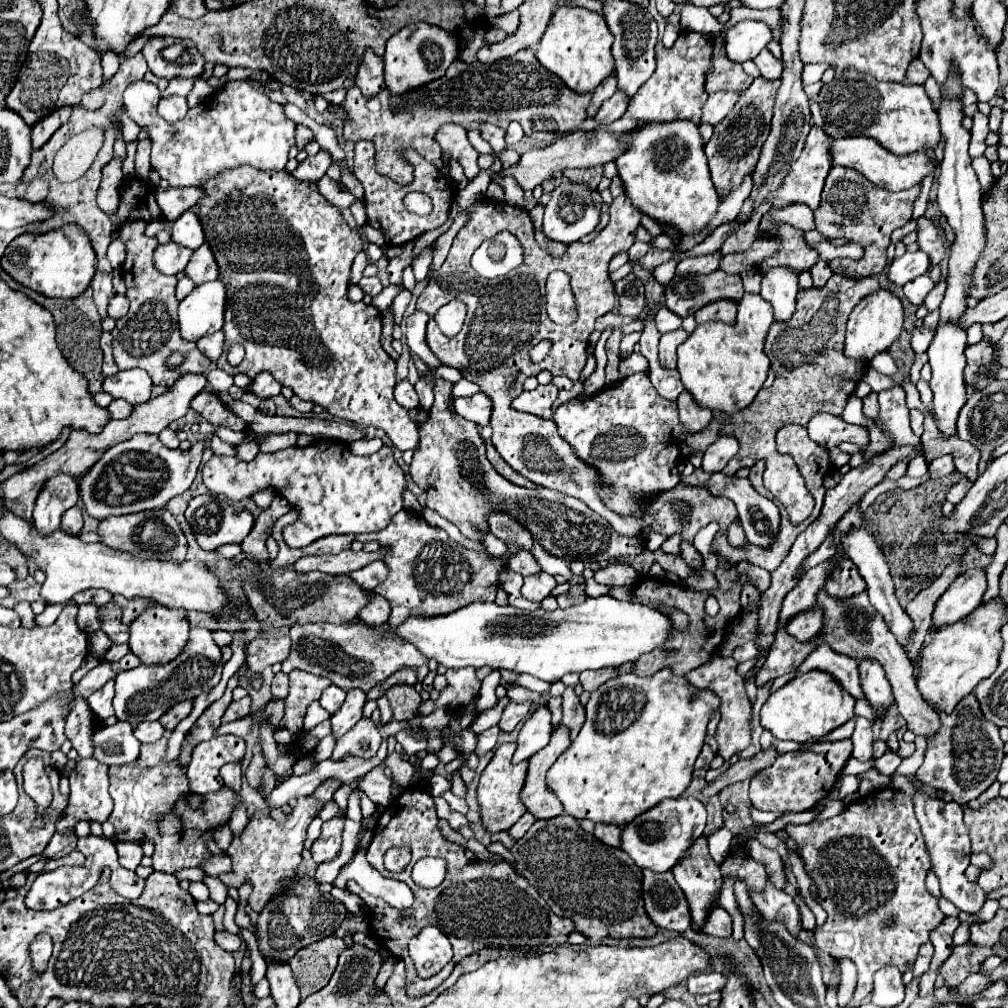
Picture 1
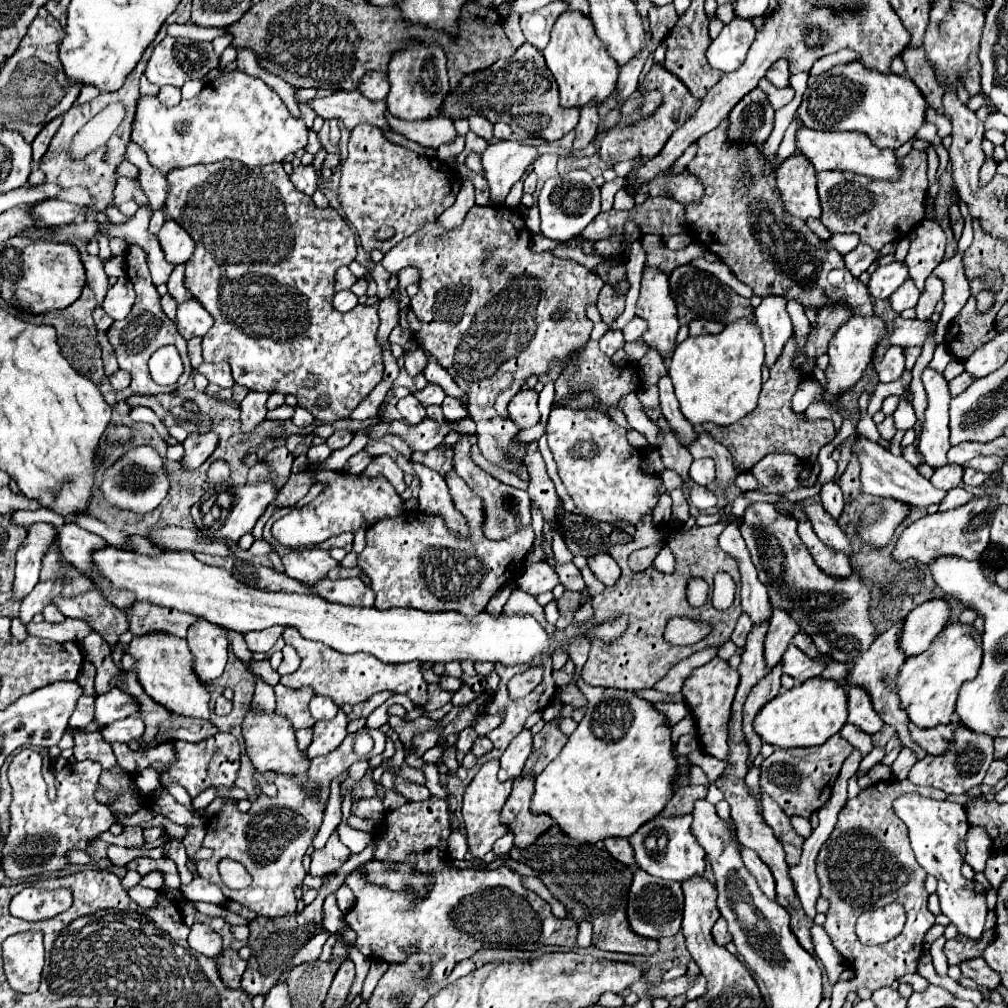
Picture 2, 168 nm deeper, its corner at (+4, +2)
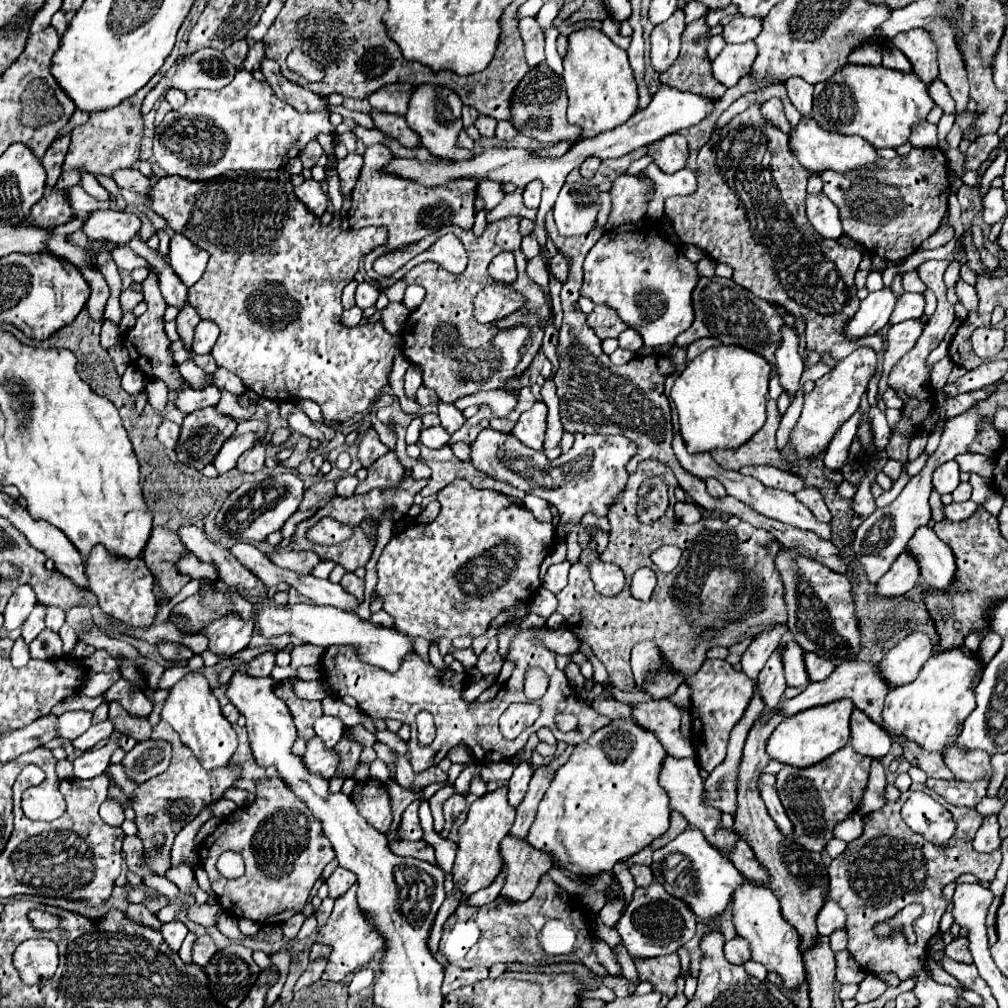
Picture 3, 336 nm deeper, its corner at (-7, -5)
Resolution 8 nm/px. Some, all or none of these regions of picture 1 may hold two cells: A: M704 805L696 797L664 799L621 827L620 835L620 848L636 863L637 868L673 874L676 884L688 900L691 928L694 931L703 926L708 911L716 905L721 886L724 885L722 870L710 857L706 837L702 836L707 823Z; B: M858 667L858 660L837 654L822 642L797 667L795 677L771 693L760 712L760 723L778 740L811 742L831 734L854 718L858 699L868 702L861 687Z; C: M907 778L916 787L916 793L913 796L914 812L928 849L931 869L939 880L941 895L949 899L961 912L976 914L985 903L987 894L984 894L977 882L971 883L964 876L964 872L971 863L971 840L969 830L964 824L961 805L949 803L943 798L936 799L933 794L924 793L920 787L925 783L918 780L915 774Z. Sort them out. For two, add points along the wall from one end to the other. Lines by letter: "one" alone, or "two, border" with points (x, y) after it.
A: two, border (701, 836), (689, 846), (687, 855), (670, 872)
B: two, border (796, 673), (803, 673), (812, 669), (823, 670), (834, 677), (856, 700)
C: one

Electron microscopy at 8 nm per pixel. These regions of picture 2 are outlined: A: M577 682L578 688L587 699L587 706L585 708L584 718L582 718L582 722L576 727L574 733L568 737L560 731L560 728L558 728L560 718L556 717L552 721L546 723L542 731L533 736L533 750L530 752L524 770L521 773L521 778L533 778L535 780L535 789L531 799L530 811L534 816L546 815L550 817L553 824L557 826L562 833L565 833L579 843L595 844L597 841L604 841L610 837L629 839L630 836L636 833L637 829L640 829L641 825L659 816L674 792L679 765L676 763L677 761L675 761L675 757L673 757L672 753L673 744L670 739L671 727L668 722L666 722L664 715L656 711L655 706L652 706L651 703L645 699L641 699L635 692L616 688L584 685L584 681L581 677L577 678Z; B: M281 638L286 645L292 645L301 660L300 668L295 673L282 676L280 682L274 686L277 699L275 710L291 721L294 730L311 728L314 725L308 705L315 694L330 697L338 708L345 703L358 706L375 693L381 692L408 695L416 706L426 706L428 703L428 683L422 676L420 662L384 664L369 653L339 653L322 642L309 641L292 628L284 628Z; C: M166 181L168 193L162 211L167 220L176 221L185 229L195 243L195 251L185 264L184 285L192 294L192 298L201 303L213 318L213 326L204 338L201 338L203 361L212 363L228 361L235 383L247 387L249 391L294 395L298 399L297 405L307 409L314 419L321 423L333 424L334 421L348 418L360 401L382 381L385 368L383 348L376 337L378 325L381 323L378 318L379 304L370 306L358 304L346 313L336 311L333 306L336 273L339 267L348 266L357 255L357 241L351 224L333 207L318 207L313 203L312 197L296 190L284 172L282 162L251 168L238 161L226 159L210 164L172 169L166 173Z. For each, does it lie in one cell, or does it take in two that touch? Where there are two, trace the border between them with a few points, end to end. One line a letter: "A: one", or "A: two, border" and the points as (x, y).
A: two, border (568, 737), (559, 753), (534, 779)
B: two, border (279, 683), (294, 688), (307, 685), (315, 693)
C: one

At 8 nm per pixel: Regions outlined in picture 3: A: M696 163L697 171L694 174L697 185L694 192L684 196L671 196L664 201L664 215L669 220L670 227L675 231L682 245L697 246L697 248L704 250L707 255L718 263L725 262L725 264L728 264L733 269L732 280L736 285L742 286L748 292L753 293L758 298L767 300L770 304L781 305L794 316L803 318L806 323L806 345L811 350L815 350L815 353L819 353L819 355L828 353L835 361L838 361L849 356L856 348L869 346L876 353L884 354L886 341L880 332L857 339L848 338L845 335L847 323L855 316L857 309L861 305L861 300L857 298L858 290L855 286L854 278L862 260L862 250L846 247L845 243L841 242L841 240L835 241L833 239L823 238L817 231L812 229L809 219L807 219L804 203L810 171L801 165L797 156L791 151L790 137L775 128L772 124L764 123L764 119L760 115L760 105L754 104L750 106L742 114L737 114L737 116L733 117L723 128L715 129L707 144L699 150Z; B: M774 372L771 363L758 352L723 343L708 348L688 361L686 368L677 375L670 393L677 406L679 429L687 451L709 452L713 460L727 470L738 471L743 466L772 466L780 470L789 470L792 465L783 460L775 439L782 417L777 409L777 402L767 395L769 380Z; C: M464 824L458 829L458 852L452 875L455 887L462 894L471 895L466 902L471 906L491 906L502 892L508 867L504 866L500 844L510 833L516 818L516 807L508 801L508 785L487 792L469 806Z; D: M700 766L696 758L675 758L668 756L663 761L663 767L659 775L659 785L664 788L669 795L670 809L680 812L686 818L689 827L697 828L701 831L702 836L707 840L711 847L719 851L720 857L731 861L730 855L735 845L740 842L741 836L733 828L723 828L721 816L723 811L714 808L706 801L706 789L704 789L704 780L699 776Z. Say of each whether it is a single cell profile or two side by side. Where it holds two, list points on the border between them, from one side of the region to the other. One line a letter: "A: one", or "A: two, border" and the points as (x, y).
A: one
B: two, border (768, 398), (765, 403), (765, 421), (752, 436), (739, 447), (714, 448), (710, 453)
C: two, border (503, 865), (487, 885), (471, 895)
D: one

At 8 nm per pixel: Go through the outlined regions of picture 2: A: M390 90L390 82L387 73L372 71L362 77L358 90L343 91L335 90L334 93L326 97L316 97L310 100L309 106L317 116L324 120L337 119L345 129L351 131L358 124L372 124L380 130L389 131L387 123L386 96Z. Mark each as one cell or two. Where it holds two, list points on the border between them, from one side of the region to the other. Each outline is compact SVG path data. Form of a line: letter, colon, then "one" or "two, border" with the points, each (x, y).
A: two, border (358, 89), (361, 94), (372, 100), (384, 100)

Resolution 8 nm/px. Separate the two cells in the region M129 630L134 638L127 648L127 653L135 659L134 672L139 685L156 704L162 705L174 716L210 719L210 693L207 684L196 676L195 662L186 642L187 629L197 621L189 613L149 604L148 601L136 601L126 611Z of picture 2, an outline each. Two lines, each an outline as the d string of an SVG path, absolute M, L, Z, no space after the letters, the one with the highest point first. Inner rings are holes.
M136 601L132 608L126 611L126 616L129 630L134 637L149 633L166 633L185 639L188 627L197 621L192 614L149 604L148 601Z
M149 633L134 637L129 643L127 653L135 659L134 672L139 685L156 704L162 705L174 716L210 719L210 693L207 684L196 676L195 662L186 639L166 633Z

